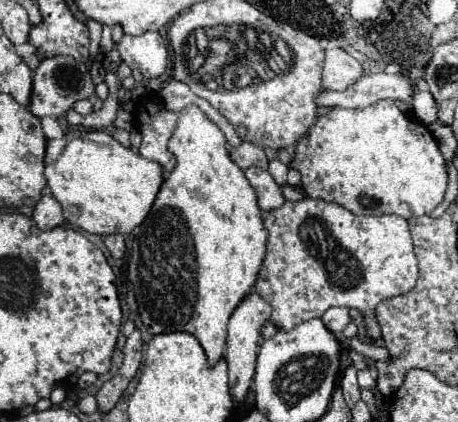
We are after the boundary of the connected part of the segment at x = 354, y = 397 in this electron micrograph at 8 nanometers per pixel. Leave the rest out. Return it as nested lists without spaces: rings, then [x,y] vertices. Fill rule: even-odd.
[[[348,366],[344,370],[342,380],[340,380],[340,388],[344,392],[344,400],[348,406],[354,406],[360,400],[360,386],[356,382],[356,368],[354,366]]]

